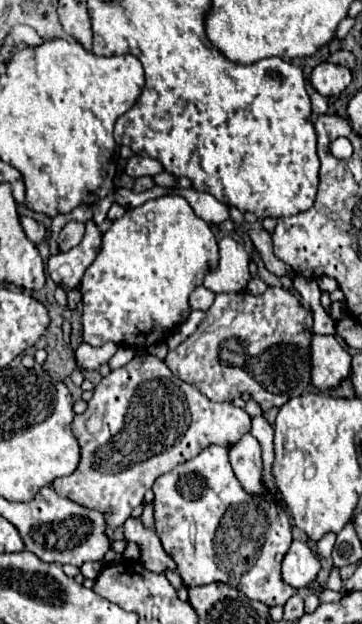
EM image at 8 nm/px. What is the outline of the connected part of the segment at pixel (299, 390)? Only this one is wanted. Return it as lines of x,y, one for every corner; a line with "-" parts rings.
268,287
262,295
252,295
248,291
218,293
196,333
180,343
178,349
168,351
166,365
176,377
192,383
212,401
232,401
242,393
250,393
262,411
266,411
270,407
282,407
288,399
302,395
310,385
310,341
312,311
306,309
294,293
282,287

